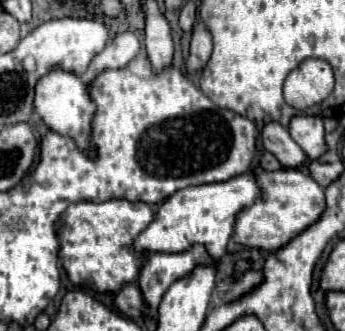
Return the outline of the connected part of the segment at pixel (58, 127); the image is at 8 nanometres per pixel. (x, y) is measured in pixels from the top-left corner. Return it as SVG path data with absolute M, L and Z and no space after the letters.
M51 70L35 86L35 112L41 116L51 132L69 136L77 142L79 150L95 158L95 146L91 144L91 122L95 114L95 102L89 96L89 86L71 72Z

